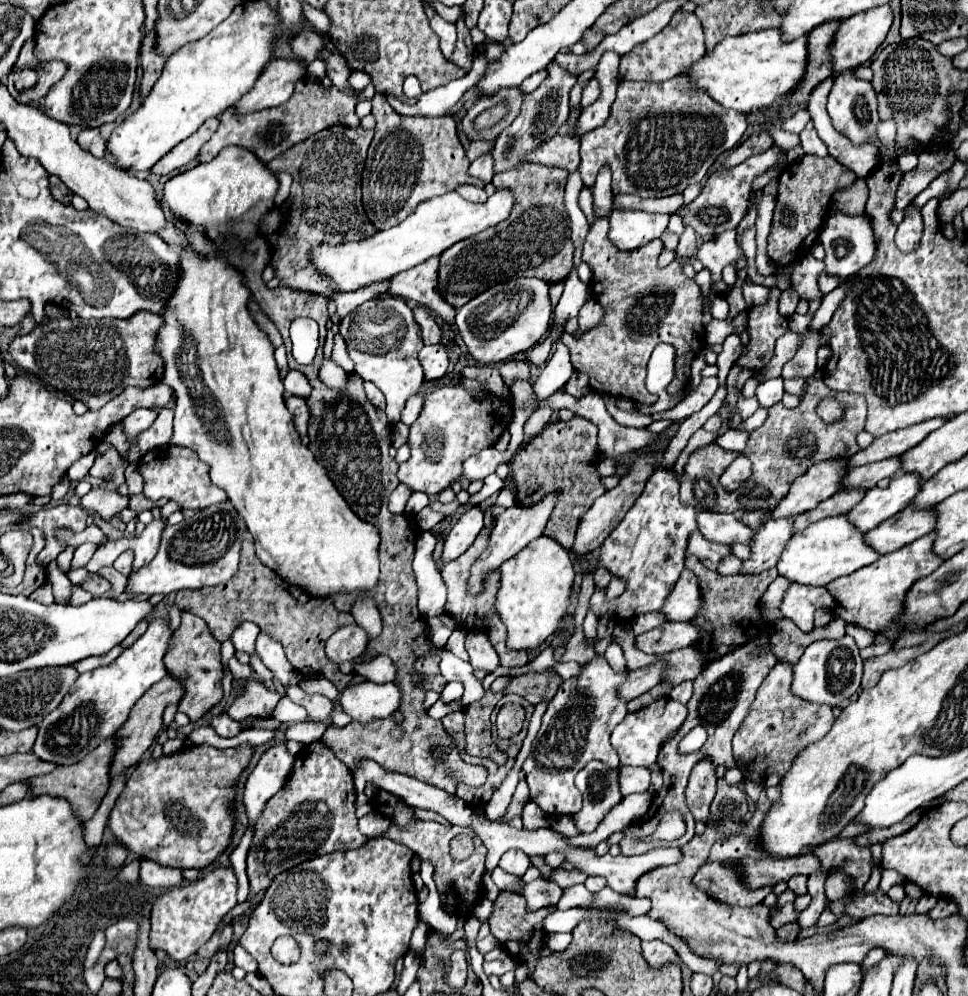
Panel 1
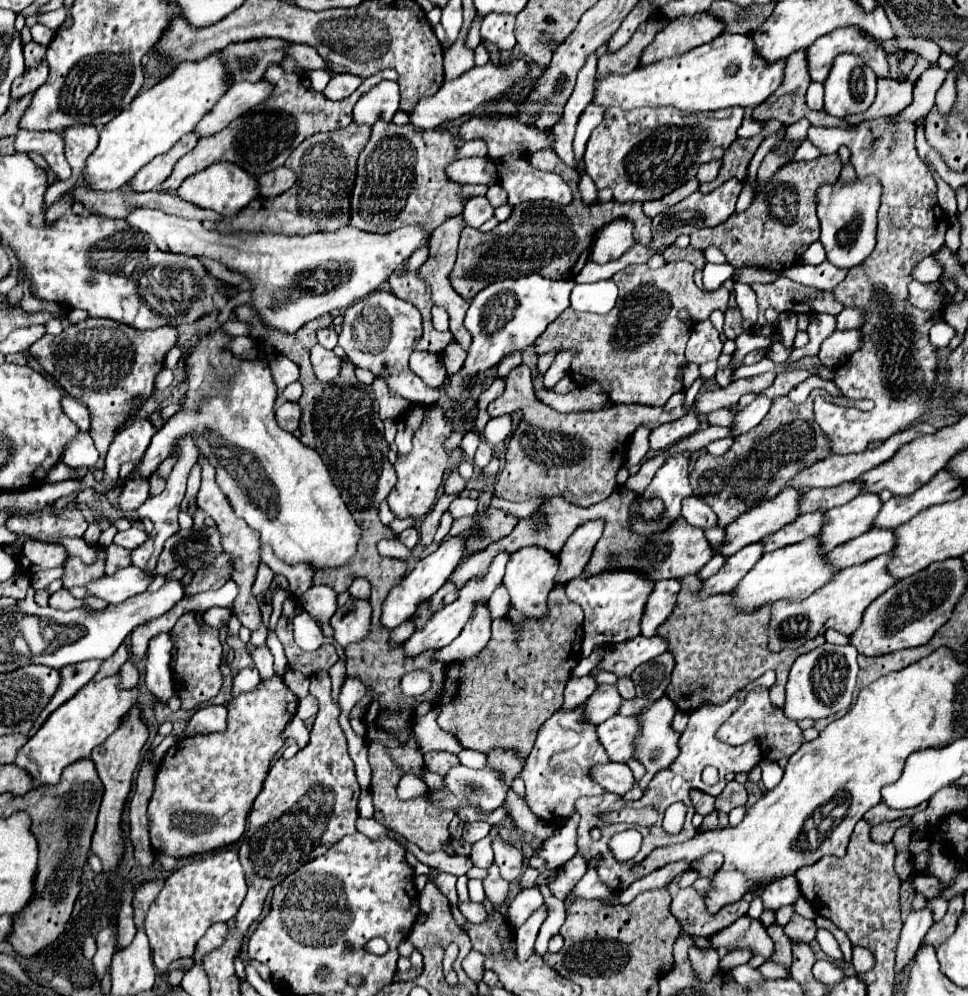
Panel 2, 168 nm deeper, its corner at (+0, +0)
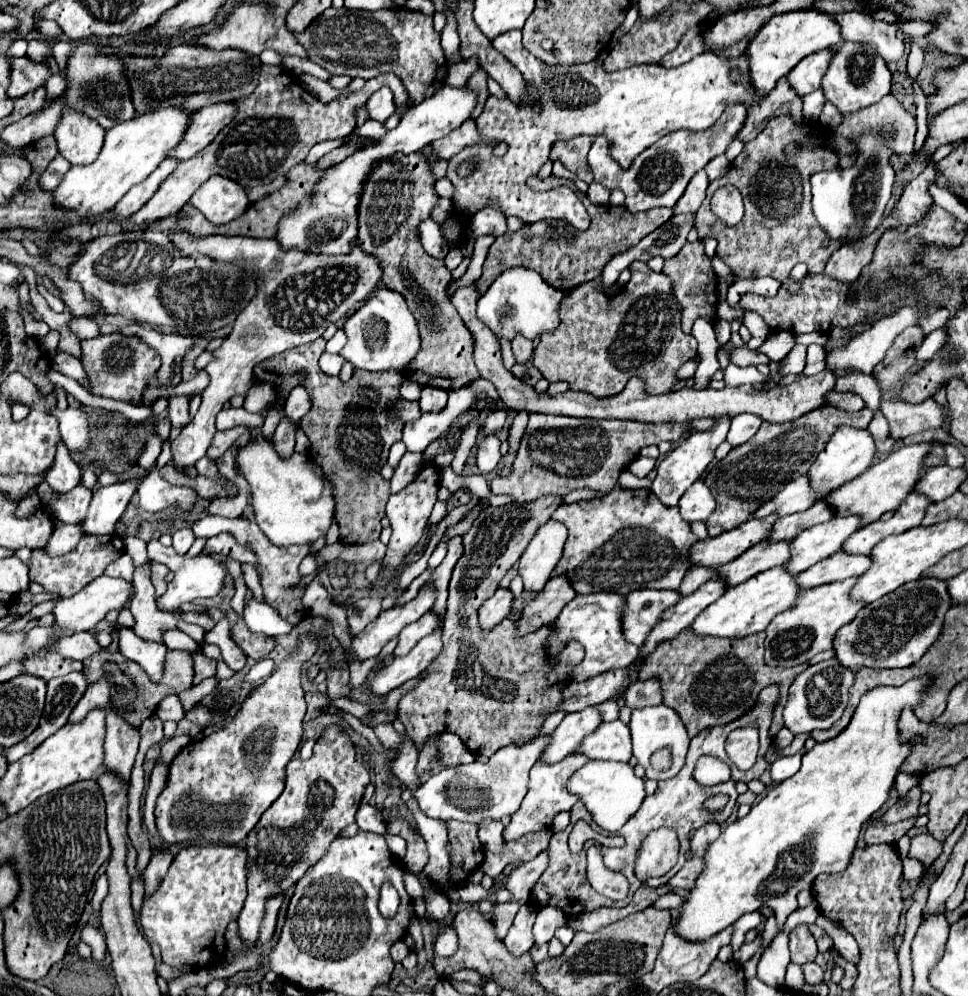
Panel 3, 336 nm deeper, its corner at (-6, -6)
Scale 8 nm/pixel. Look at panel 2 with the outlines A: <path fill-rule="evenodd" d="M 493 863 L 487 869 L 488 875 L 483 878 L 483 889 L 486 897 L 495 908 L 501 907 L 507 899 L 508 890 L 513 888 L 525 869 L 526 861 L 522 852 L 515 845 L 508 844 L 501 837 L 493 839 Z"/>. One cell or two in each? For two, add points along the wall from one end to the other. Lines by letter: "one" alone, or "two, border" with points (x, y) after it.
A: two, border (492, 863), (497, 867), (498, 873), (513, 884)

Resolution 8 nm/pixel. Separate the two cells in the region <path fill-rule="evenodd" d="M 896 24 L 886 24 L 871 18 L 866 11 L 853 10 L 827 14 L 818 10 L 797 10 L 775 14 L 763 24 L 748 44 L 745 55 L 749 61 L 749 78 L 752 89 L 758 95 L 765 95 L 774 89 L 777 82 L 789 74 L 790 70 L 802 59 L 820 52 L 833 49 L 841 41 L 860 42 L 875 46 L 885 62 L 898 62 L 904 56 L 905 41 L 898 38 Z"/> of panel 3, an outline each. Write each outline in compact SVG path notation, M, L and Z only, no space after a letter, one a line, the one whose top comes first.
M811 9L775 14L761 26L745 50L752 89L758 95L768 94L802 59L820 50L833 49L841 41L840 26L827 13Z
M860 10L831 13L829 16L840 26L843 41L871 44L887 63L897 63L904 56L905 41L898 38L896 24L890 26Z

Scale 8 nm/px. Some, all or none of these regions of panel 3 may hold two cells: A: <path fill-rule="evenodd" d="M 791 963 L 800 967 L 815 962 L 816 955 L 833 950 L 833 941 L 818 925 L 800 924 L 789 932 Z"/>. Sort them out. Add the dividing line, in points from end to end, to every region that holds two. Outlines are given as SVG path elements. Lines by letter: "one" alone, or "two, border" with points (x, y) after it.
A: two, border (809, 925), (809, 932), (815, 940), (819, 952)

